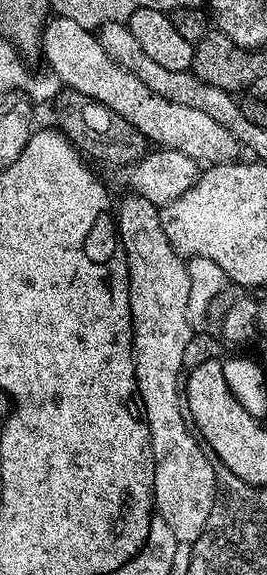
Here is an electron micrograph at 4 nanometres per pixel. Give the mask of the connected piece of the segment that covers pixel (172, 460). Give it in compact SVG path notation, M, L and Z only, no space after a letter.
M135 195L125 198L115 210L114 220L128 264L136 390L140 392L154 455L152 499L155 512L166 519L166 527L174 531L177 542L193 543L202 535L214 507L217 469L205 446L190 428L182 404L182 354L194 334L194 326L186 311L186 303L190 303L190 275L185 258L174 251L166 239L166 231L162 231L158 206Z

